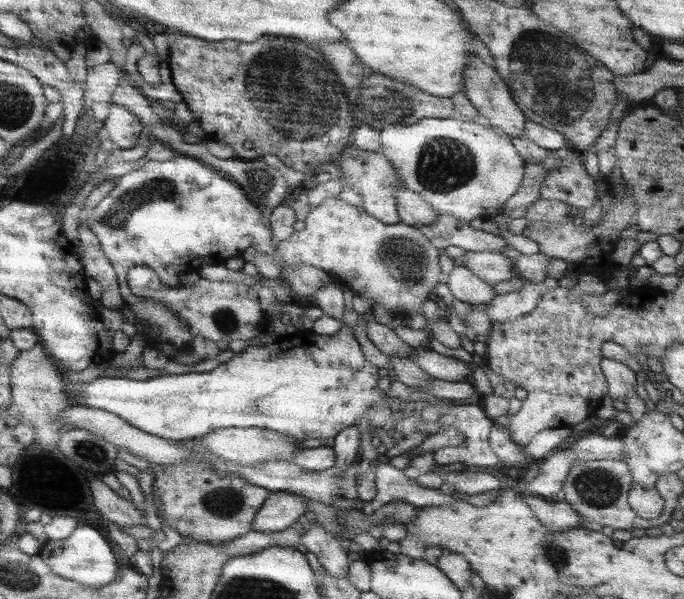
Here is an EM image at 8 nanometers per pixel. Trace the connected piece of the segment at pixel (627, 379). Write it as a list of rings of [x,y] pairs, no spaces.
[[[604,358],[601,362],[601,371],[607,381],[607,394],[613,401],[625,402],[626,397],[636,391],[636,372],[630,365]]]

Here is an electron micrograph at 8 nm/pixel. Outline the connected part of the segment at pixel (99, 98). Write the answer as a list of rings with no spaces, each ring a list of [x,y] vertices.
[[[108,62],[88,68],[86,82],[84,83],[84,111],[91,110],[94,104],[111,103],[111,98],[121,80],[129,79],[123,67]]]

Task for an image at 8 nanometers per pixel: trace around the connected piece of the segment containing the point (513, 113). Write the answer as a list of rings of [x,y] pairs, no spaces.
[[[472,56],[468,60],[470,62],[466,63],[468,66],[464,70],[466,84],[464,84],[462,92],[479,112],[479,119],[511,138],[515,136],[522,137],[525,129],[524,125],[528,120],[522,110],[520,110],[518,104],[512,99],[512,94],[507,89],[505,81],[495,71],[495,68],[487,66],[480,58]]]

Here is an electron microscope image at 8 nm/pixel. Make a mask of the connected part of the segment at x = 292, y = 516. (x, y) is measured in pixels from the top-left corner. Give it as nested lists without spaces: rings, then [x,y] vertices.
[[[278,491],[270,494],[256,518],[254,518],[255,532],[276,533],[287,531],[306,512],[306,500],[296,494]]]

